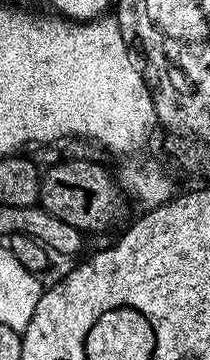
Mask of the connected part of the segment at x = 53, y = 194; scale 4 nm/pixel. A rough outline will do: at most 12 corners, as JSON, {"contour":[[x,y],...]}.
{"contour":[[95,159],[63,160],[39,207],[80,232],[104,232],[122,188]]}

